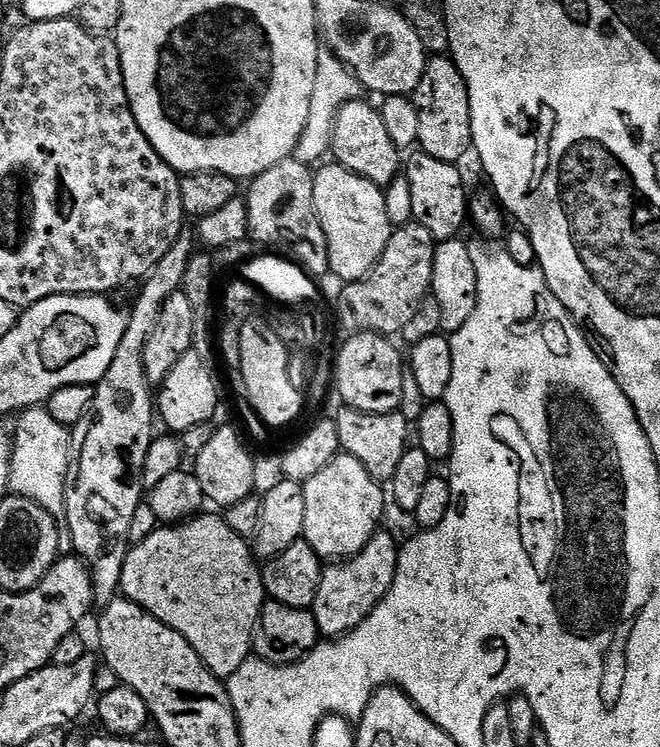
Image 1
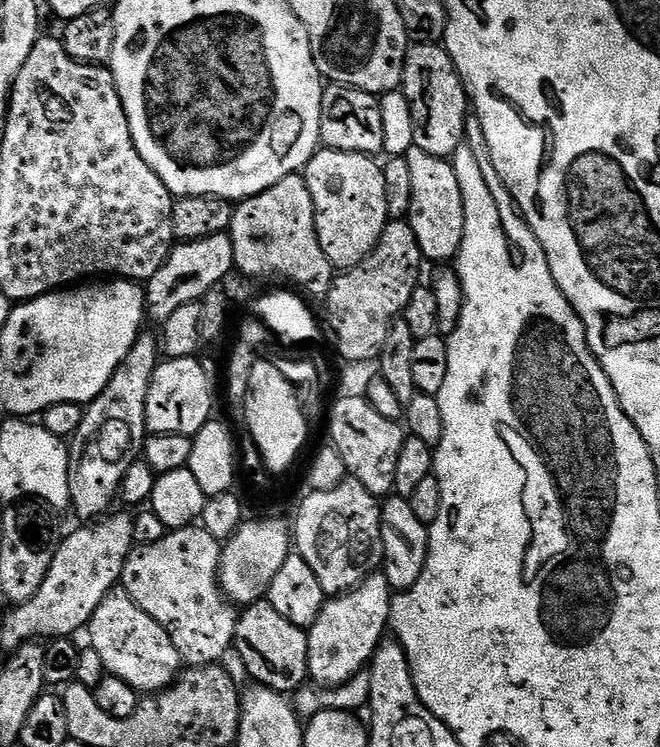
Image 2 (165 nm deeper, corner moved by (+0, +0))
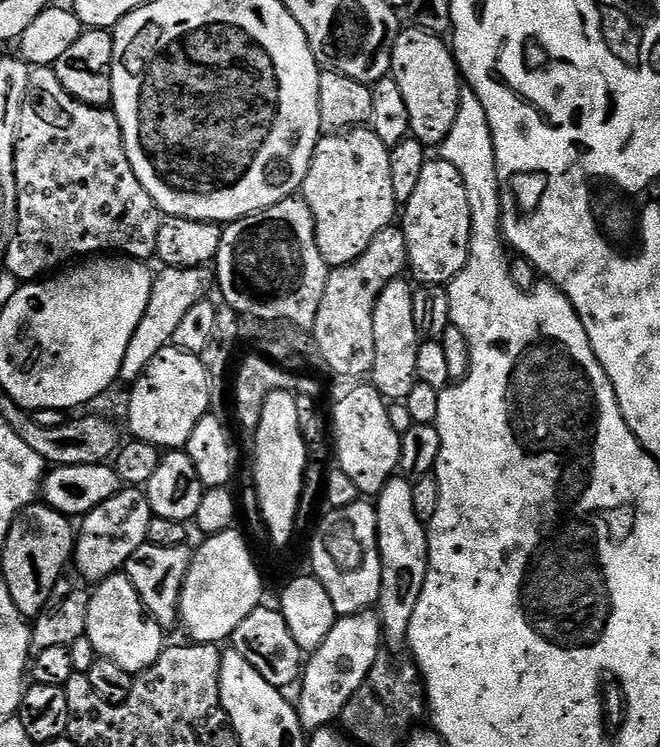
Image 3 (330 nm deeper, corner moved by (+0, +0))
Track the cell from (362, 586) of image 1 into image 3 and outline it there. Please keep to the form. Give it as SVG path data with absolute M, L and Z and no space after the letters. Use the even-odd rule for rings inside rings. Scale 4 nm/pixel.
M375 611L359 612L337 619L334 630L326 634L326 642L322 642L322 646L318 646L318 650L307 657L302 669L300 701L297 699L294 707L305 730L326 728L339 721L354 690L366 682L366 674L370 674L374 662L381 659L380 648L382 629L379 615Z

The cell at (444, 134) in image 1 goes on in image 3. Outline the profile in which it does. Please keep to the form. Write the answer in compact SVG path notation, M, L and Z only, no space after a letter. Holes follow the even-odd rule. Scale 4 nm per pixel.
M415 26L405 27L397 32L396 39L392 41L390 75L398 82L398 90L402 90L402 102L406 102L406 114L410 114L408 130L411 139L426 146L439 146L450 134L454 118L458 118L462 91L462 77L449 41L435 32Z

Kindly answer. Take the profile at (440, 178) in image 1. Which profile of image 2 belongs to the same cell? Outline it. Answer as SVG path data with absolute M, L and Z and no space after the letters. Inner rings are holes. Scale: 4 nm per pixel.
M418 147L410 149L407 157L414 189L406 217L408 225L414 230L414 238L418 238L425 261L455 261L460 239L464 236L464 207L462 190L458 190L458 178L454 175L451 159L426 154L426 150Z

